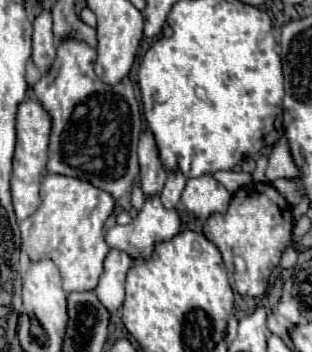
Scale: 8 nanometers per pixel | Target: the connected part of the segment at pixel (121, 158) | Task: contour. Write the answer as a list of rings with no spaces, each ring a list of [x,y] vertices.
[[[72,36],[64,38],[58,44],[56,64],[42,74],[42,78],[34,84],[34,94],[42,102],[42,106],[52,116],[52,134],[50,134],[50,156],[48,156],[48,172],[74,176],[96,184],[110,192],[116,200],[116,212],[130,210],[130,192],[132,182],[138,176],[138,158],[136,158],[136,140],[140,138],[142,130],[142,116],[140,104],[134,96],[132,82],[128,78],[120,80],[114,86],[100,82],[94,74],[94,50],[82,42],[74,40]]]

